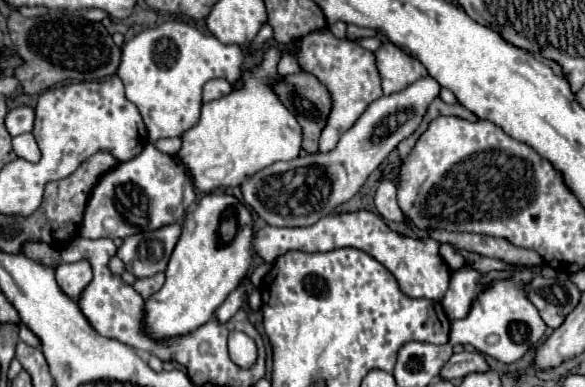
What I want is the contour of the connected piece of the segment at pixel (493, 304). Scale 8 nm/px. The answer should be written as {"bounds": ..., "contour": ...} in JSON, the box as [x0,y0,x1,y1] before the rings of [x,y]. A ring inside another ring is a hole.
{"bounds":[450,267,556,363],"contour":[[[512,267],[512,275],[506,279],[494,279],[488,283],[486,289],[482,289],[476,299],[472,301],[472,307],[464,319],[452,321],[450,329],[450,343],[468,343],[476,347],[480,353],[490,355],[502,363],[514,363],[518,361],[530,347],[534,347],[544,331],[546,323],[542,321],[538,309],[526,295],[526,285],[536,277],[544,275],[554,279],[556,271],[552,267],[542,267],[540,271],[532,269],[520,269]],[[496,335],[496,337],[494,337]]]}

